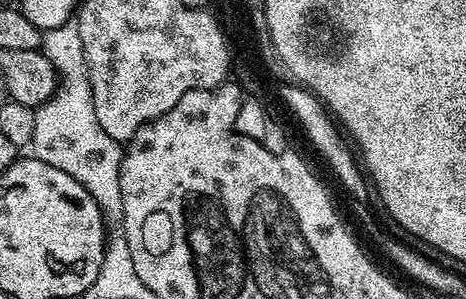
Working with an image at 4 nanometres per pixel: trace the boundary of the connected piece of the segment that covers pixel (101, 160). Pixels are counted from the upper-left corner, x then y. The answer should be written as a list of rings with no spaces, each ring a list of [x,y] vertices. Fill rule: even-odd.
[[[75,20],[47,30],[42,37],[42,52],[56,68],[58,84],[52,98],[35,110],[31,156],[37,157],[42,163],[50,163],[50,167],[58,167],[58,171],[66,171],[70,179],[78,179],[78,183],[90,191],[104,216],[107,233],[104,256],[112,261],[112,265],[127,267],[130,247],[124,238],[124,208],[120,186],[122,149],[118,142],[106,135],[106,131],[102,131],[102,123],[98,123],[98,115],[94,115],[86,55],[82,51],[82,39],[78,35]]]

